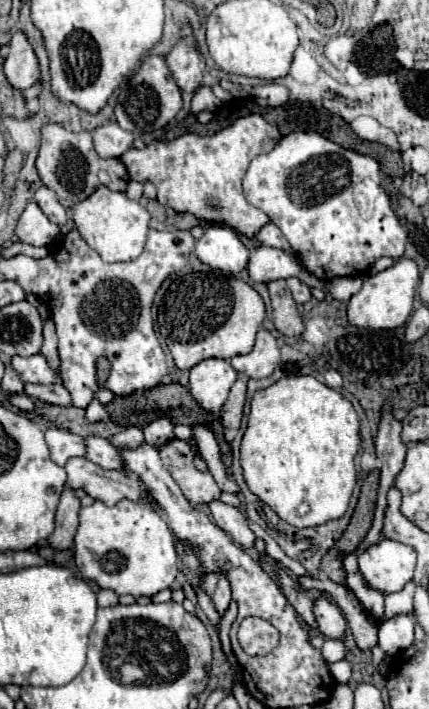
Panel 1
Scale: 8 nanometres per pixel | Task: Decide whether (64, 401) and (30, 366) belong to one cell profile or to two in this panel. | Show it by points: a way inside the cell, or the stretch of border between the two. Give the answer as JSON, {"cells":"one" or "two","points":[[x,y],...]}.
{"cells":"two","points":[[25,384],[35,383],[49,385],[60,381]]}

